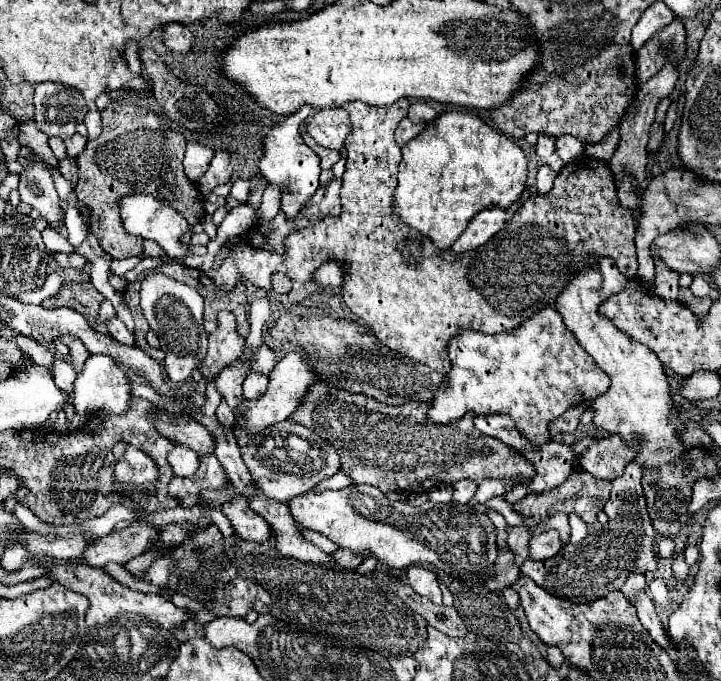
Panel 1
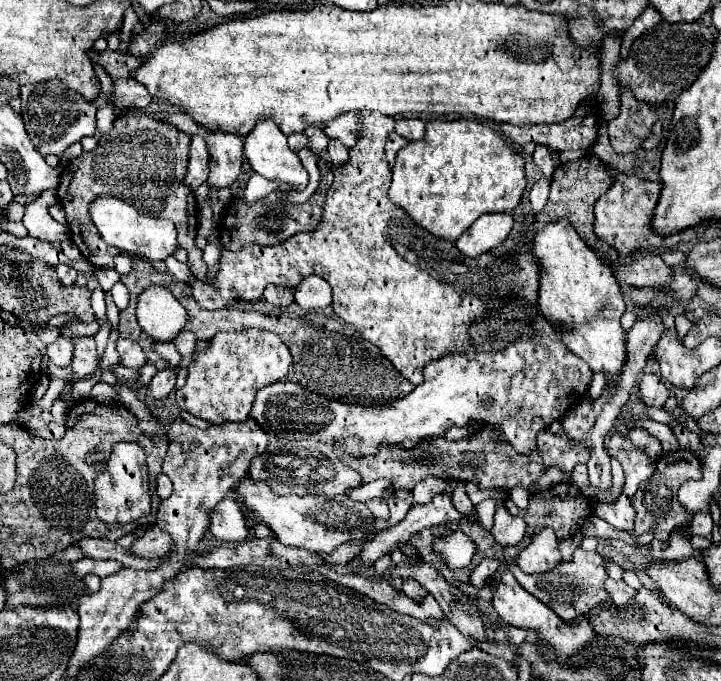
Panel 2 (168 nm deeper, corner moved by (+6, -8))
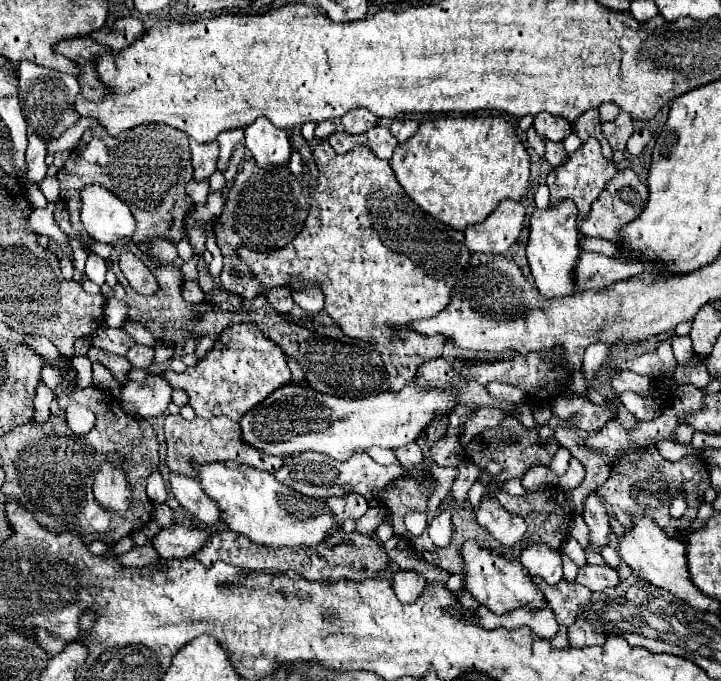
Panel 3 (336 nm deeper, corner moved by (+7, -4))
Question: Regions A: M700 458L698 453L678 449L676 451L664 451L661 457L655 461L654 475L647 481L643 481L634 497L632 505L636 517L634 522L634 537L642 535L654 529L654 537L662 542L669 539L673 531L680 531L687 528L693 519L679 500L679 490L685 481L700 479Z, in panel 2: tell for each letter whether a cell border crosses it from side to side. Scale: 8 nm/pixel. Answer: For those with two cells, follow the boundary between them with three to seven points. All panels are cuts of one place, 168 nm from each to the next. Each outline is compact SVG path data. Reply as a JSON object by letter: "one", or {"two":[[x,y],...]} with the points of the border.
{"A":"one"}

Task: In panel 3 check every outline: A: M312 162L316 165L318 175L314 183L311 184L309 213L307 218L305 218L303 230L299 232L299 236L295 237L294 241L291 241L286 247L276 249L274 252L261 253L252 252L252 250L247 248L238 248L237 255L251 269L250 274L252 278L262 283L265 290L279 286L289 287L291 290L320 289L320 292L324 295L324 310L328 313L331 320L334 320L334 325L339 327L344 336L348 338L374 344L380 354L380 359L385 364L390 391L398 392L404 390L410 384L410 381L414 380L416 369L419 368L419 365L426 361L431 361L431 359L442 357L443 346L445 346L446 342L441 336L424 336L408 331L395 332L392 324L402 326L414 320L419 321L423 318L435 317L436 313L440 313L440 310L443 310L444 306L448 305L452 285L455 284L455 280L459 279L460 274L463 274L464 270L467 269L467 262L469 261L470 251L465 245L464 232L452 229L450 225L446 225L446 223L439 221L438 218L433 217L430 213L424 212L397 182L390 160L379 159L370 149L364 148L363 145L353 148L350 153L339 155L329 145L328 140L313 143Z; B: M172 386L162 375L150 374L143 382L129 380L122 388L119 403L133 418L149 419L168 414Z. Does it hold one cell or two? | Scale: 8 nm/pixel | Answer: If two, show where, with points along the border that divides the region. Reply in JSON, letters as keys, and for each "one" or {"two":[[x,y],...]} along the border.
{"A":"one","B":"one"}

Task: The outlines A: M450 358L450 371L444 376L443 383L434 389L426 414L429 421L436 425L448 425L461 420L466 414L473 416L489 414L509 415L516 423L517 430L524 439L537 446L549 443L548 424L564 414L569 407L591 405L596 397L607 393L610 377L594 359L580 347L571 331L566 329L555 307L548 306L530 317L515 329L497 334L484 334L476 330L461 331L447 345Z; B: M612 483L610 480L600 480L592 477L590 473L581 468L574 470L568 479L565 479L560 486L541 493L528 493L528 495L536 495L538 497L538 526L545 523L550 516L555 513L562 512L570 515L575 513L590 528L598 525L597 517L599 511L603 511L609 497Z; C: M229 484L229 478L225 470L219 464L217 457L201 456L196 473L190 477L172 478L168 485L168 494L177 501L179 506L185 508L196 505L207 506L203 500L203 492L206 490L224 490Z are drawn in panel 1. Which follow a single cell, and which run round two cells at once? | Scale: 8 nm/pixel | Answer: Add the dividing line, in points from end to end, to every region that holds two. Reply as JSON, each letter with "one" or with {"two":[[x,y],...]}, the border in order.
{"A":"one","B":"one","C":"one"}

